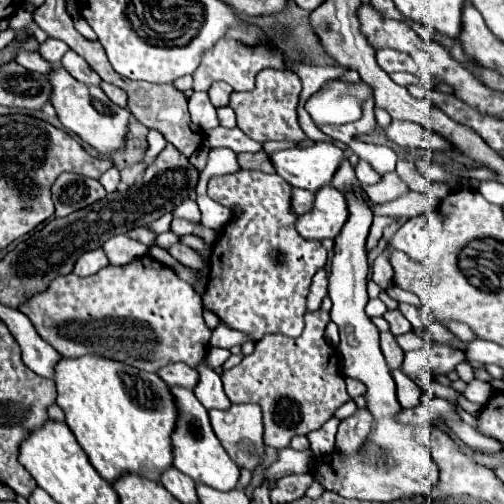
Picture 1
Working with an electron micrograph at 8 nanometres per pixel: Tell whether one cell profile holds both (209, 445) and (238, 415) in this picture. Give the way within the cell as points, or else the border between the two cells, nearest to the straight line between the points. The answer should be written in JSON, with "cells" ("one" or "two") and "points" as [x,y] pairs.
{"cells":"two","points":[[208,411],[211,426],[219,442],[235,461],[235,464],[240,467]]}

